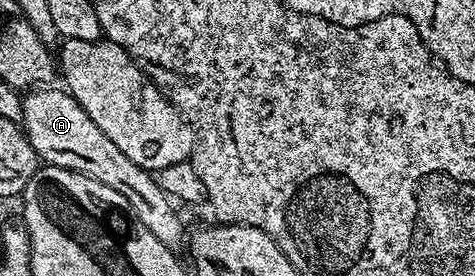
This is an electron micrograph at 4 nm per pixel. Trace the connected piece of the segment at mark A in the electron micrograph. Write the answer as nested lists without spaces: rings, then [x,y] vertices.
[[[38,87],[27,92],[22,98],[22,132],[32,143],[39,162],[47,165],[55,165],[61,169],[71,169],[77,173],[83,173],[86,177],[95,177],[100,183],[112,187],[112,191],[120,191],[124,199],[128,199],[130,212],[160,243],[171,247],[183,244],[182,221],[174,210],[175,202],[168,197],[158,185],[158,178],[153,172],[141,169],[76,103],[76,99],[65,88],[50,89],[54,87]]]

